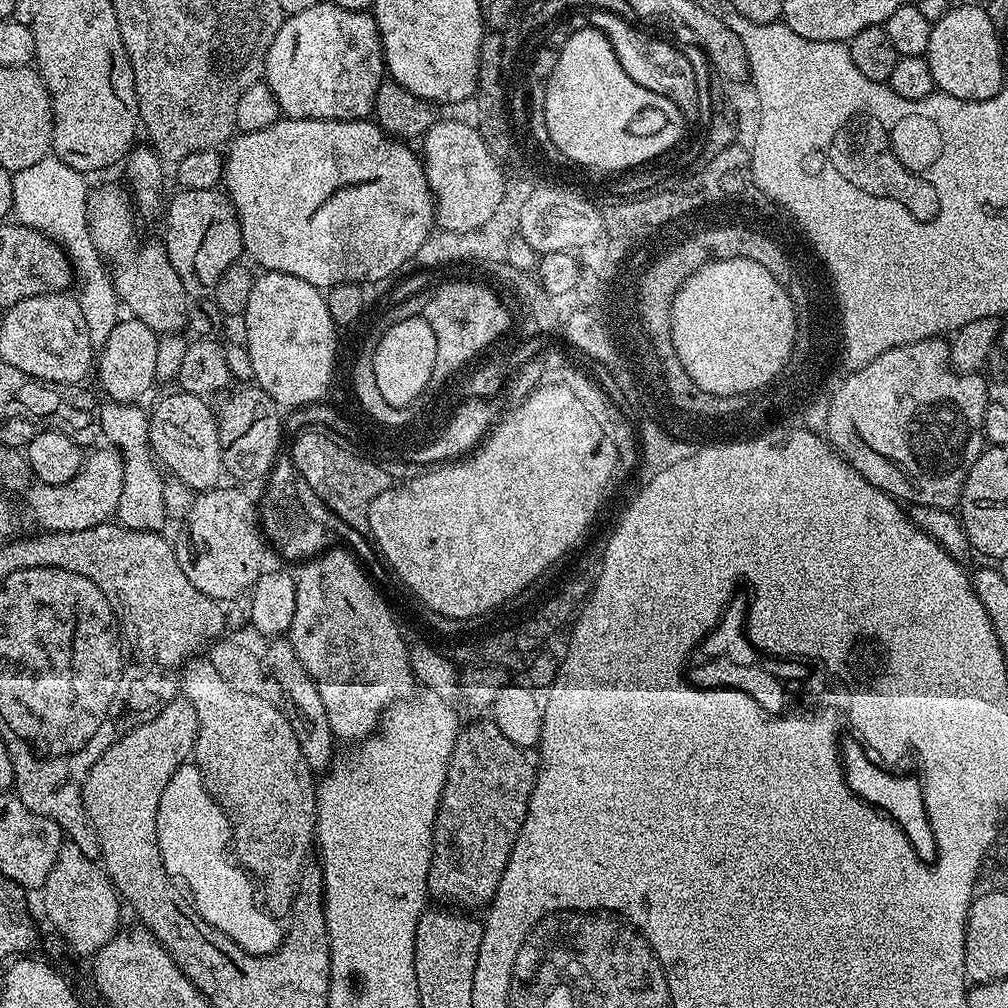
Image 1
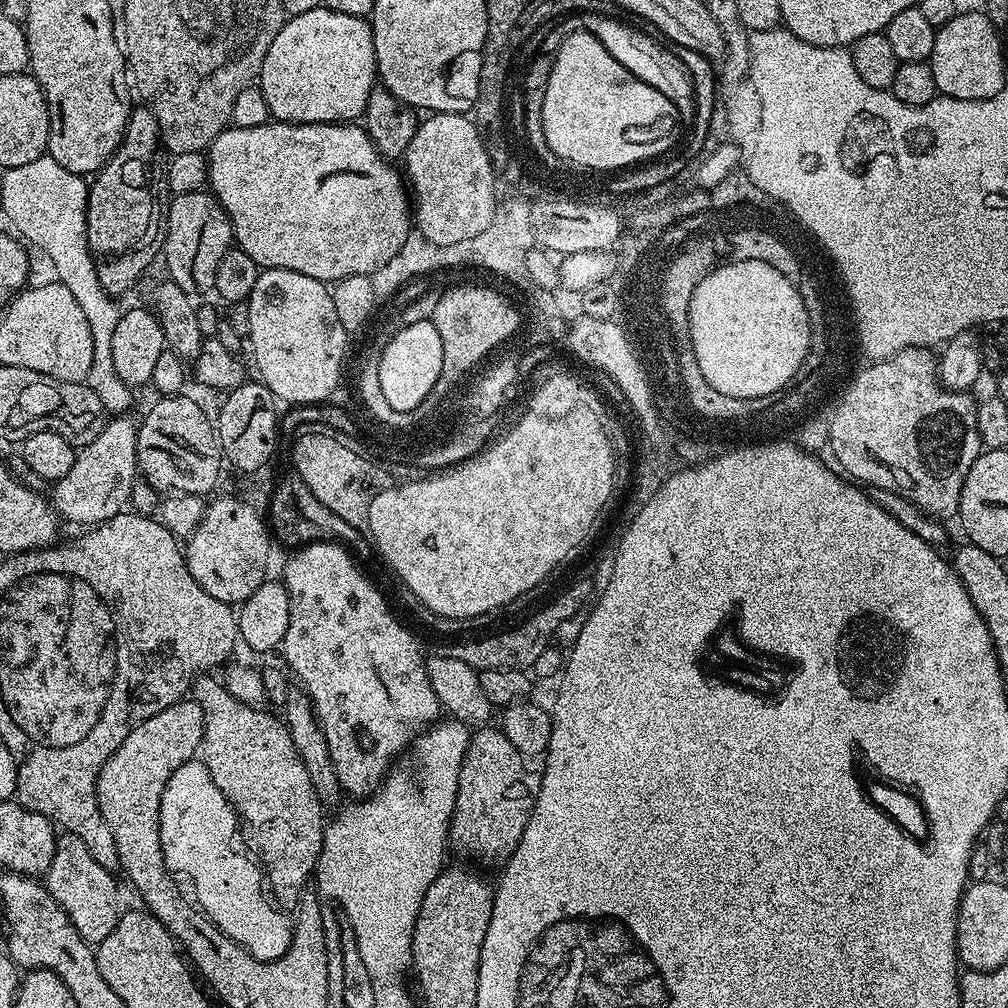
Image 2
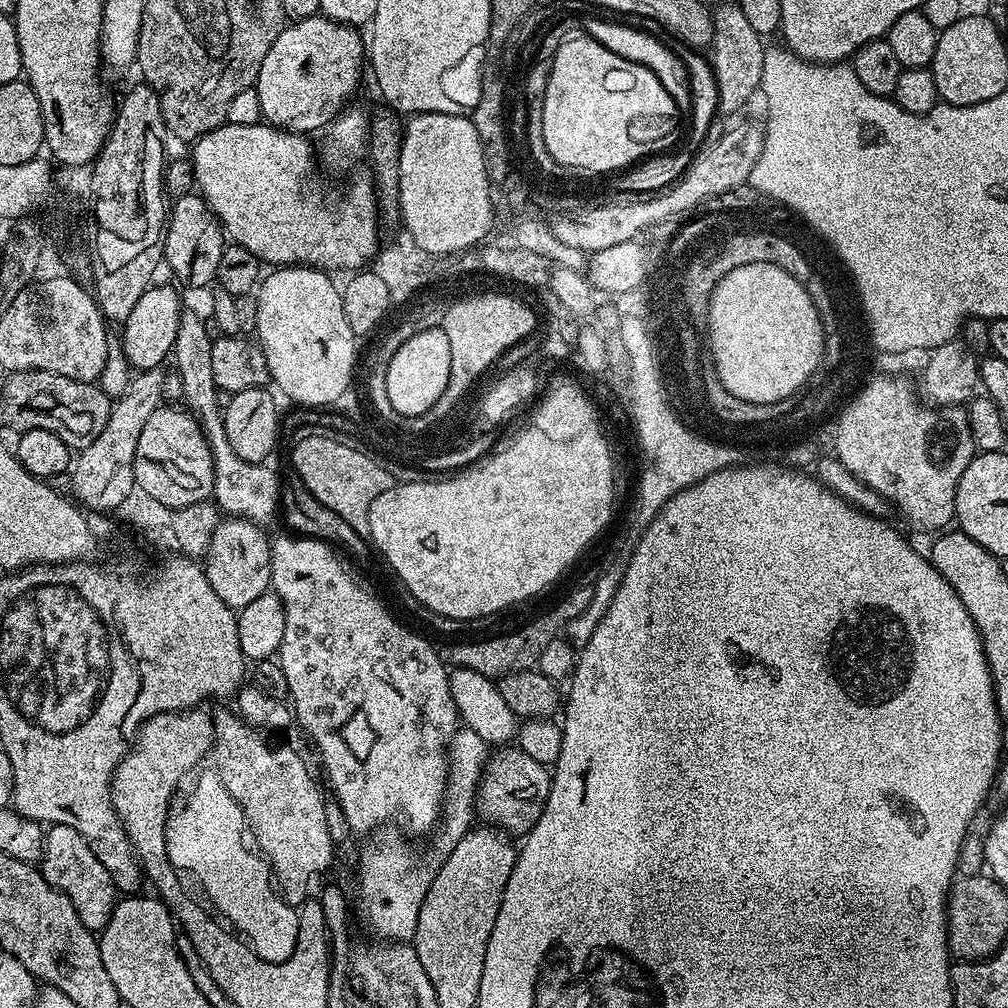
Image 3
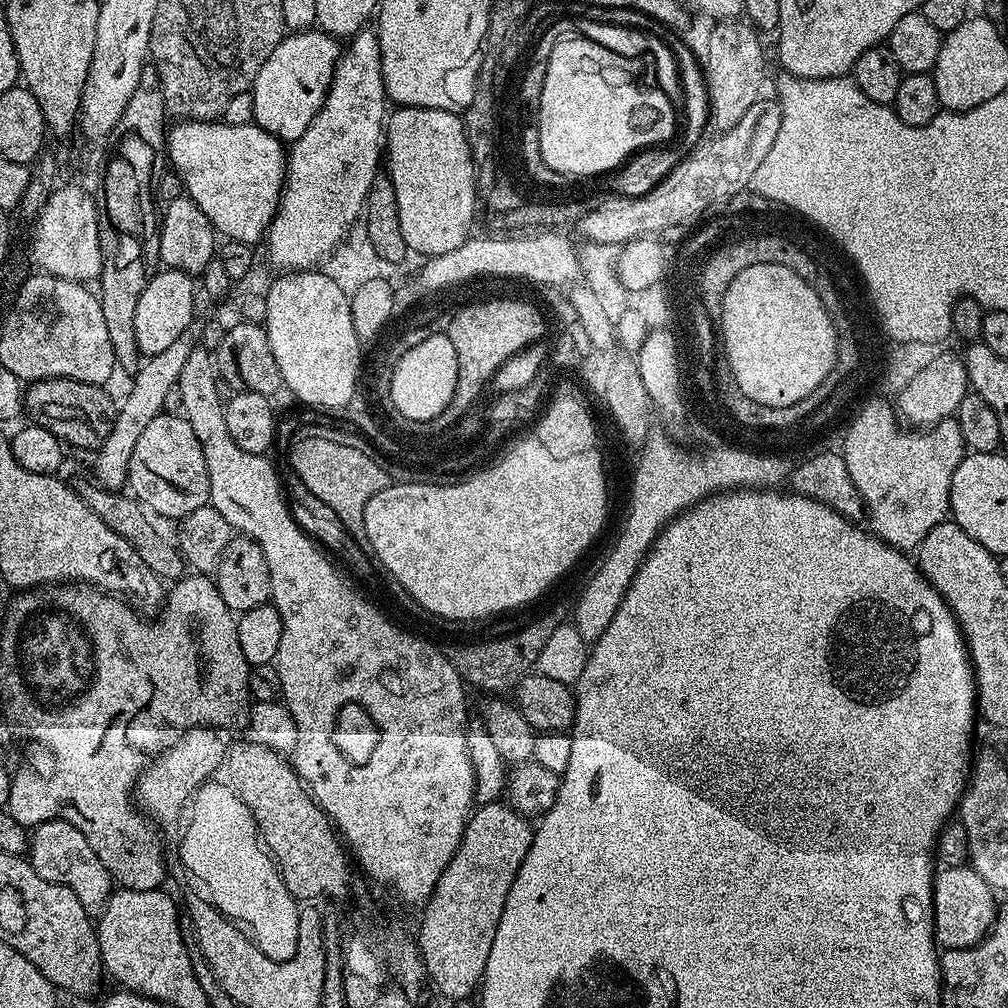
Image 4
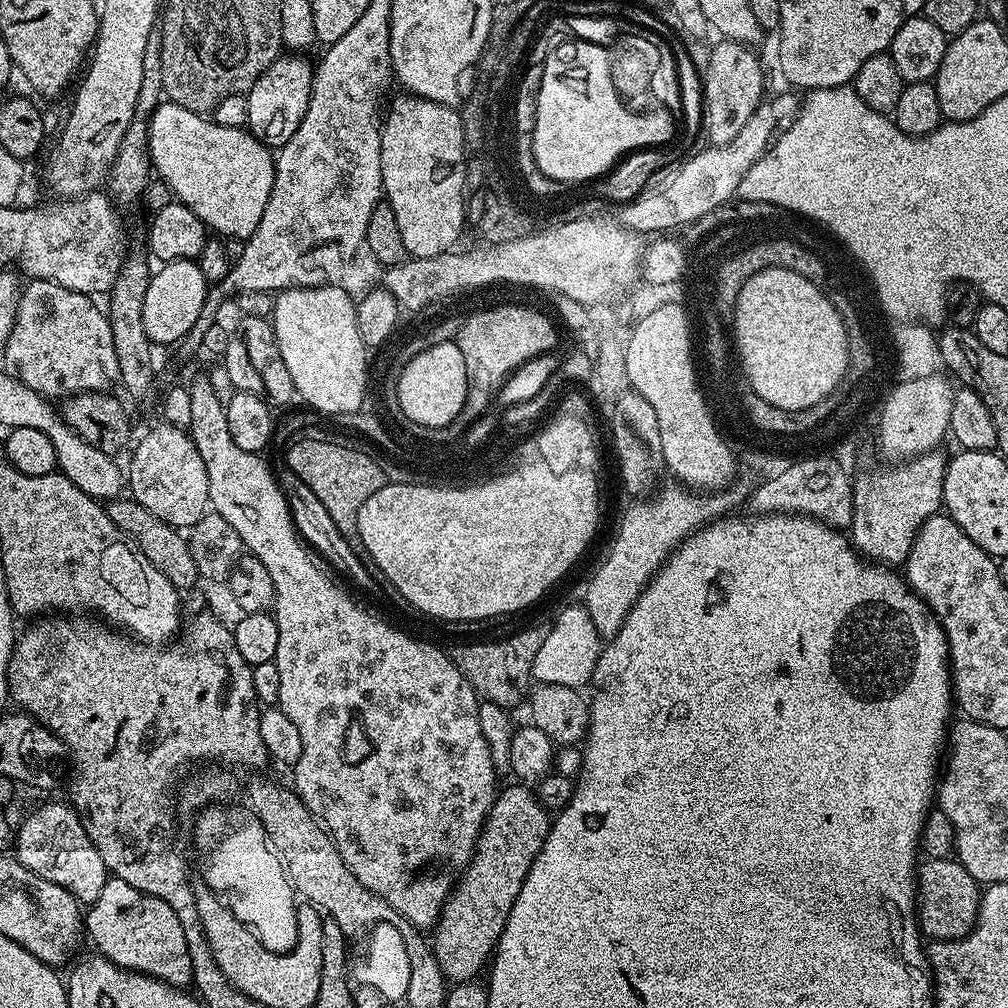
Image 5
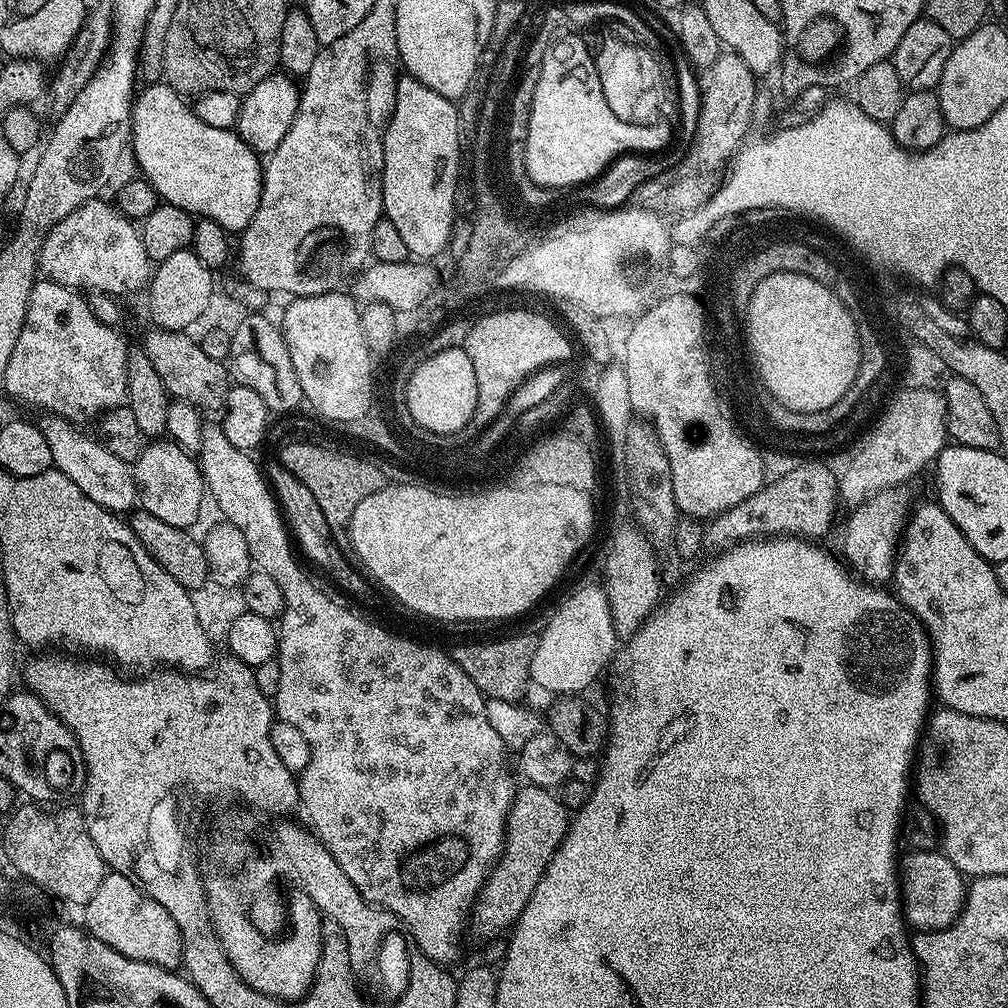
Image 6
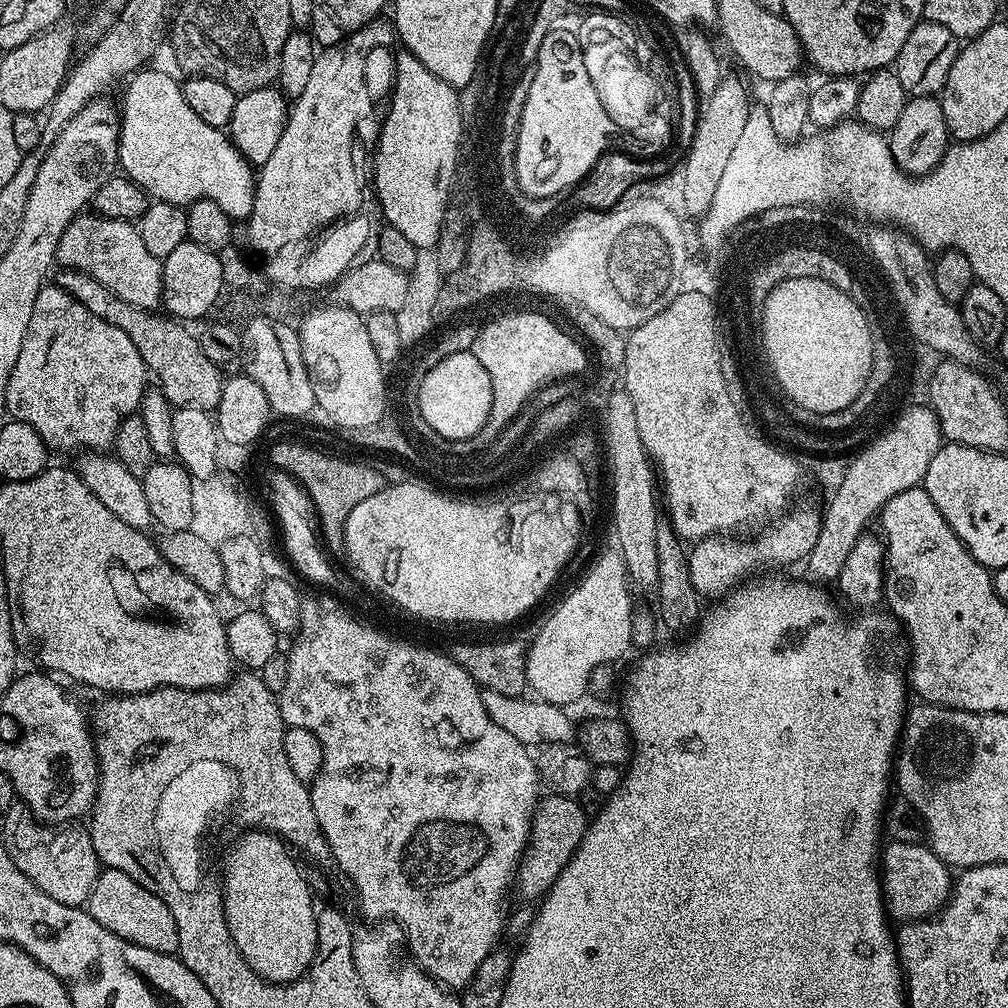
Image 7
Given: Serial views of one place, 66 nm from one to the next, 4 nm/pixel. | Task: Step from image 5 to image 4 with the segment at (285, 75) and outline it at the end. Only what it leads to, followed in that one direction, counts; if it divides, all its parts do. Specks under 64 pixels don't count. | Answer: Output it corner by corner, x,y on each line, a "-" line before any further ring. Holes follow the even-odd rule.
309,30
285,35
278,46
274,46
270,58
262,62
262,70
258,70
256,80
251,86
250,91
254,98
252,119
255,124
281,142
302,138
306,126
310,126
324,104
341,55
341,41
326,32

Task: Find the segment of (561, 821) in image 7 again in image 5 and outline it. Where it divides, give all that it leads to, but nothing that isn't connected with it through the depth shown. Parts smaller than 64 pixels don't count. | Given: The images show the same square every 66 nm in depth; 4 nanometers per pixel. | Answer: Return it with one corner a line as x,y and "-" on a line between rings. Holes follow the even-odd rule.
513,783
509,788
501,787
499,789
496,801
492,803
488,817
484,820
484,828
476,843
476,852
460,879
457,880
452,893
445,900
444,908
440,911
434,931
431,933
432,953
436,955
436,961
442,970
445,981
474,980
481,975
480,971
482,971
481,973
485,971
486,965
496,951
496,944
500,941
502,930
510,918
514,898
518,898
518,890
522,890
522,882
526,882
526,874
548,837
549,809
541,804
539,795
533,789
532,792
528,789
531,787
527,783

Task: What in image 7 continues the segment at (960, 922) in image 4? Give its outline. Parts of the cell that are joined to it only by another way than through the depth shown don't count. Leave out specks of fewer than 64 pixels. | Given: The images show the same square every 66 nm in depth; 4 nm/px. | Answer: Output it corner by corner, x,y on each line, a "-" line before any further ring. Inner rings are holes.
897,840
885,843
878,856
878,867
884,906
893,921
927,920
947,904
954,876
949,865
943,864
927,843
907,844

